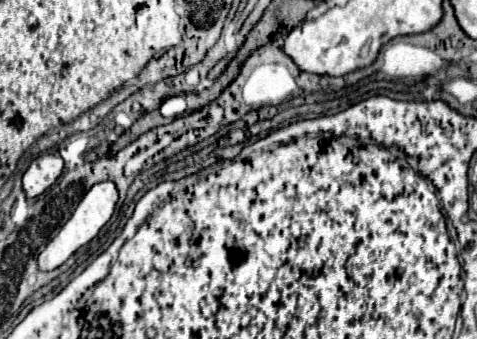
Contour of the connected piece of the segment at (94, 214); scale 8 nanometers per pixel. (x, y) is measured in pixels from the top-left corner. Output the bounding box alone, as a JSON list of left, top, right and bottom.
[38,182,118,270]

